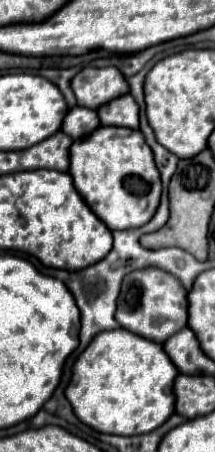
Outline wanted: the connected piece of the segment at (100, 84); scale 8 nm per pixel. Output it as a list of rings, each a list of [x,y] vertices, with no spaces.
[[[114,66],[106,68],[84,68],[74,76],[72,90],[78,98],[80,106],[86,108],[100,108],[110,100],[124,96],[130,92],[126,78]]]

